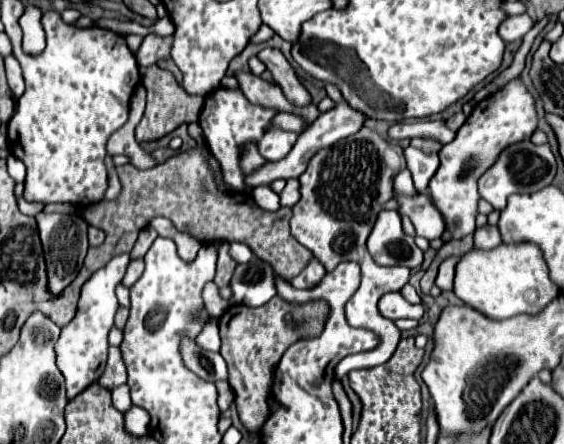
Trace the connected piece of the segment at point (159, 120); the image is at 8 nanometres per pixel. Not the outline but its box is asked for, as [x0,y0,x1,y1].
[135,65,204,143]

